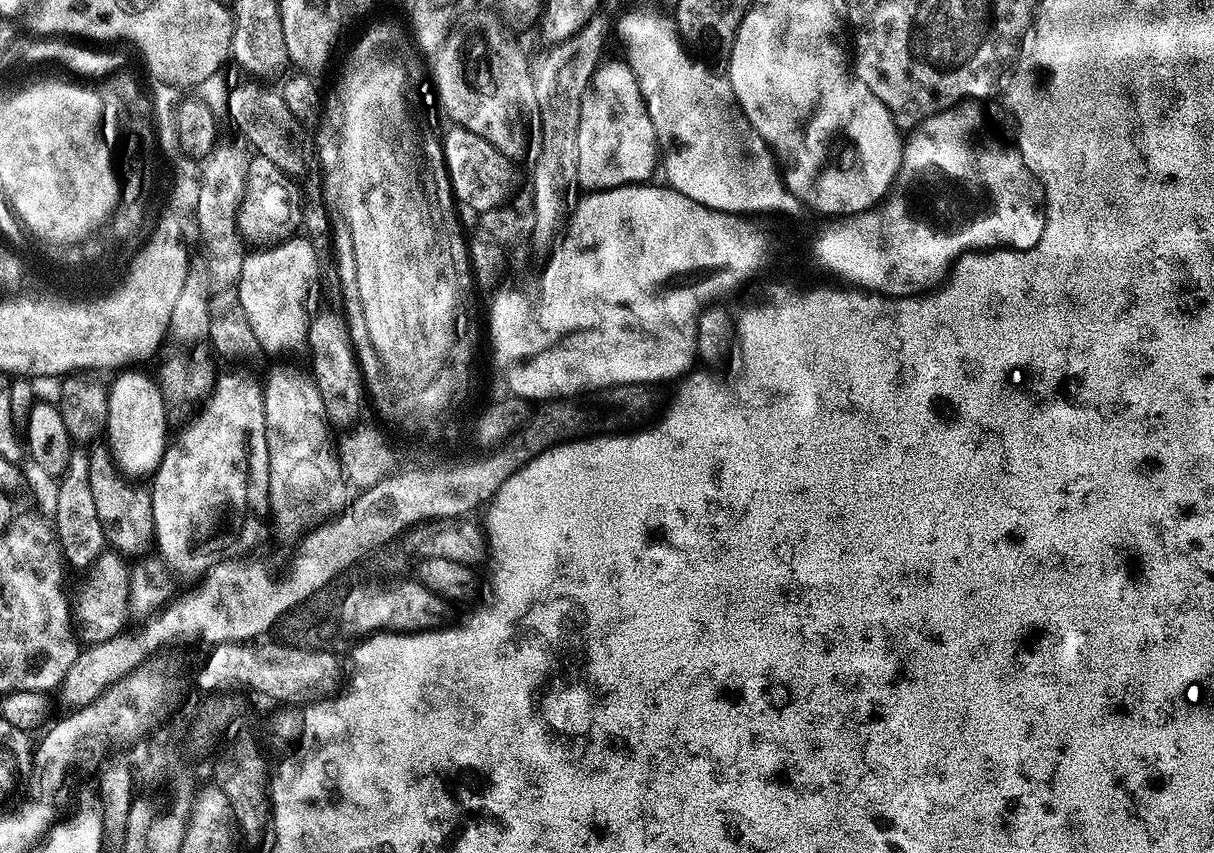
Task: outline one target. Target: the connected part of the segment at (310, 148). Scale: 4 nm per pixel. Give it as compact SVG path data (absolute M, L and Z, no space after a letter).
M256 82L248 83L252 84L242 84L231 90L228 96L229 116L256 148L257 155L269 158L288 176L301 178L316 156L313 135L294 117L279 91L268 90L266 88L269 87Z

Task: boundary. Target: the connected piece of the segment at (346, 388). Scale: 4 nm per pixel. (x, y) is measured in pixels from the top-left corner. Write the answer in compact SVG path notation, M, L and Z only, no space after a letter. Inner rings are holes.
M320 312L311 317L306 348L307 351L312 351L310 375L316 381L318 394L322 396L325 421L333 429L348 430L357 423L355 420L360 416L360 407L366 403L365 380L357 363L356 351L352 347L347 319L337 312Z

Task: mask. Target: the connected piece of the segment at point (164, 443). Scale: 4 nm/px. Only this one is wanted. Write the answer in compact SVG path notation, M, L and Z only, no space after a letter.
M124 370L113 382L108 394L108 422L106 425L106 447L111 453L115 467L125 477L151 477L162 462L165 448L169 447L167 420L170 420L168 409L164 407L162 394L157 381L150 375L143 376L136 370Z

